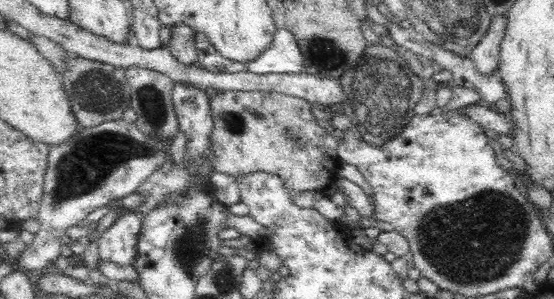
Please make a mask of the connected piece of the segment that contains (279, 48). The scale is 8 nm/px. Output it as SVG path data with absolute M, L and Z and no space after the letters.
M281 25L273 38L270 47L257 61L245 64L245 71L258 75L305 72L304 57L294 34Z

